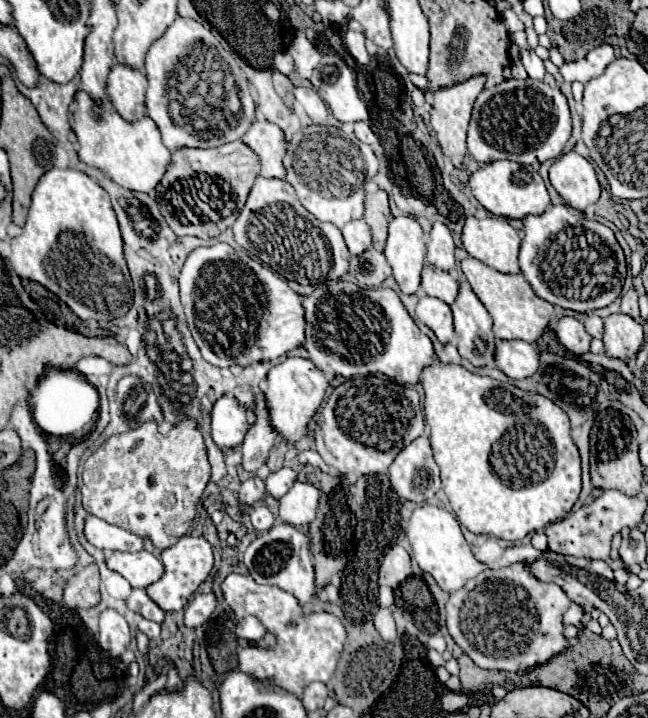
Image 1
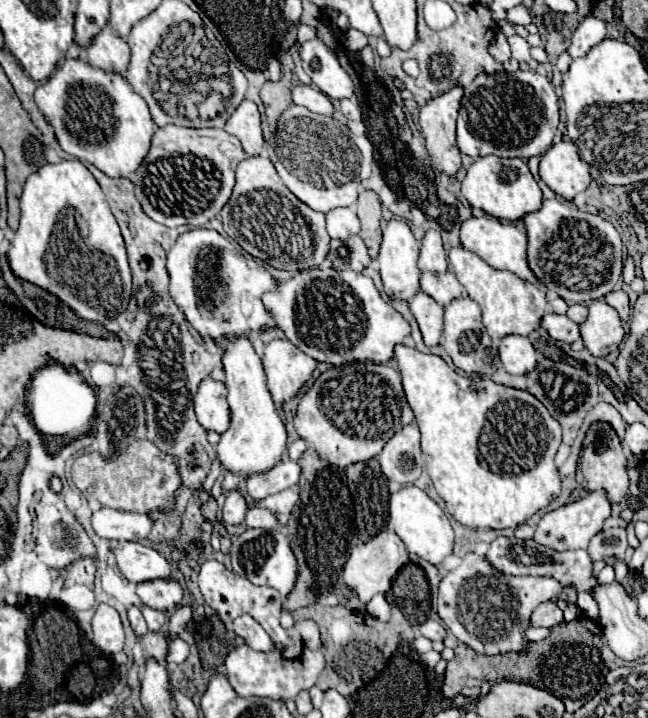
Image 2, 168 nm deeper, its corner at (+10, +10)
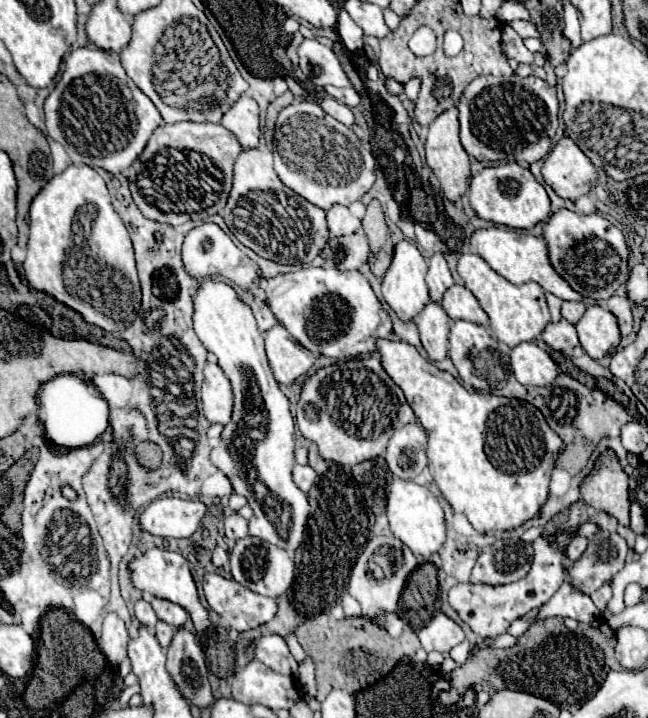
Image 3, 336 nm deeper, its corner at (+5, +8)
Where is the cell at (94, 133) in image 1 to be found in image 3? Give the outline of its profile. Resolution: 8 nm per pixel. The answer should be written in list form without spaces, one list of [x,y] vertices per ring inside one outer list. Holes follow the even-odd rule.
[[[85,44],[73,50],[65,62],[65,72],[57,82],[55,90],[45,100],[45,126],[49,136],[59,142],[69,154],[73,164],[87,164],[91,168],[103,168],[111,174],[121,174],[127,170],[143,152],[151,132],[163,122],[155,104],[133,84],[125,74],[119,54],[111,50],[99,50],[97,46]]]

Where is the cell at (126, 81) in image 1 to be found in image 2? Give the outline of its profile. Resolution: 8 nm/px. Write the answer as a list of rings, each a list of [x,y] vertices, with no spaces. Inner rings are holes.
[[[106,26],[86,48],[86,62],[94,68],[102,68],[104,72],[118,72],[120,76],[126,76],[130,48],[126,40],[118,38],[112,28]]]

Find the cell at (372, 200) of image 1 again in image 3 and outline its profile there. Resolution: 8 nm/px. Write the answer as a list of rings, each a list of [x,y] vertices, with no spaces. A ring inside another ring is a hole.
[[[371,200],[371,204],[367,206],[367,214],[363,218],[363,230],[365,230],[365,234],[369,238],[369,246],[371,246],[371,254],[369,254],[371,272],[377,278],[383,278],[391,266],[393,240],[391,240],[391,232],[387,228],[387,224],[385,224],[381,204],[377,200]]]

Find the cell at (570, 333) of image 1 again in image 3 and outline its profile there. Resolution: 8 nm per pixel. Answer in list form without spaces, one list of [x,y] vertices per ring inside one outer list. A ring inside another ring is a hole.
[[[559,320],[557,324],[549,324],[541,336],[541,340],[551,346],[553,350],[559,350],[559,352],[569,352],[573,350],[579,340],[577,340],[577,332],[575,332],[575,326],[567,320]]]

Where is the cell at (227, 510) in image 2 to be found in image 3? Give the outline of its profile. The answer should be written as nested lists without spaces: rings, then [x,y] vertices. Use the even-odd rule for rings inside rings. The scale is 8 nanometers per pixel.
[[[231,514],[229,518],[225,518],[225,536],[239,540],[247,536],[247,520],[241,518],[239,514]]]

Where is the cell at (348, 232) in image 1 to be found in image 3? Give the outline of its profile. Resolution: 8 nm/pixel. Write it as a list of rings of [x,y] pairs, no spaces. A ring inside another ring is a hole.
[[[333,206],[327,210],[327,226],[331,236],[345,236],[353,234],[361,222],[349,212],[347,206]]]

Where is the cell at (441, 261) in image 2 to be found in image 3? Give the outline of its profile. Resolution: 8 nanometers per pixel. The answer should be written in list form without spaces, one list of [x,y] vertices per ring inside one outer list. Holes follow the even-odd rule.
[[[433,254],[429,260],[429,272],[427,272],[427,286],[429,286],[429,294],[431,300],[441,304],[443,294],[453,286],[453,276],[447,268],[447,262],[443,258],[443,254]]]

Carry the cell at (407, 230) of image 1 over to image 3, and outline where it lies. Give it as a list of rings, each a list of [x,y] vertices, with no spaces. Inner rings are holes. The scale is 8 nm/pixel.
[[[403,240],[395,246],[393,262],[383,278],[383,298],[391,306],[391,310],[401,318],[401,320],[413,320],[423,306],[429,302],[429,290],[425,284],[425,274],[427,274],[427,262],[417,250],[417,246],[409,240]]]

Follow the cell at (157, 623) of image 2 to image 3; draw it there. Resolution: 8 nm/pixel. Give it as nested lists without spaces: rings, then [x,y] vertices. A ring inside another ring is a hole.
[[[157,622],[155,634],[157,634],[157,640],[159,640],[159,644],[163,646],[163,650],[167,650],[169,644],[171,644],[171,638],[173,638],[173,634],[175,634],[175,628],[169,626],[169,624],[165,624],[165,622]]]

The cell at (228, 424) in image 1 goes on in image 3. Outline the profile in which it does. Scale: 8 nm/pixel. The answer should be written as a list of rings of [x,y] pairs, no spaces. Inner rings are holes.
[[[207,362],[205,380],[201,390],[203,414],[211,424],[227,424],[231,420],[233,392],[231,382],[215,362]]]

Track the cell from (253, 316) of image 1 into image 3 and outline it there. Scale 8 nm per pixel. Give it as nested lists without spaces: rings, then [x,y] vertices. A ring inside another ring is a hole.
[[[205,222],[193,230],[189,230],[189,234],[185,236],[185,244],[183,244],[183,264],[187,268],[187,272],[193,278],[207,278],[207,276],[219,276],[219,278],[227,278],[237,286],[243,286],[247,290],[253,290],[257,284],[257,276],[259,276],[259,268],[255,266],[255,262],[245,256],[235,244],[233,240],[215,224],[215,222]]]

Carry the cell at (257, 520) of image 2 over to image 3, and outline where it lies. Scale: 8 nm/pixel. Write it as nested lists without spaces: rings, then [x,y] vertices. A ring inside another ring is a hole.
[[[205,280],[193,294],[193,328],[203,346],[217,356],[225,376],[233,384],[233,418],[221,432],[221,442],[211,450],[211,462],[229,478],[233,492],[247,498],[253,510],[249,534],[263,538],[283,550],[295,552],[303,542],[309,502],[291,478],[295,466],[295,428],[289,400],[275,382],[267,364],[263,332],[257,328],[251,306],[247,306],[233,286],[219,280]]]

